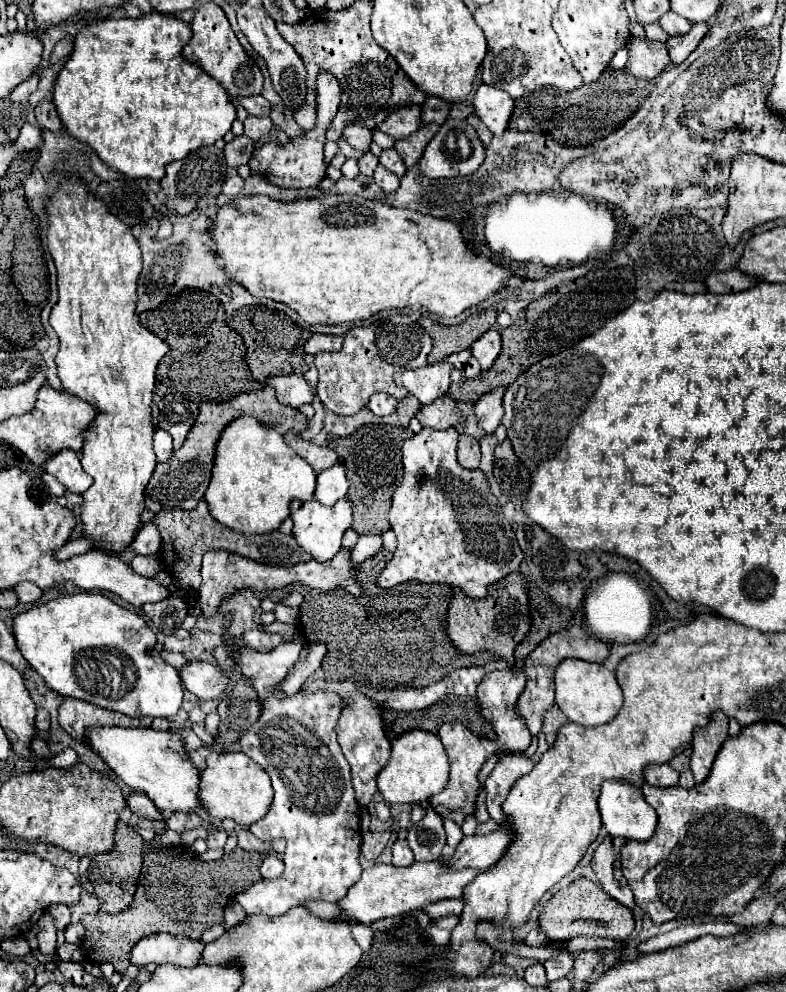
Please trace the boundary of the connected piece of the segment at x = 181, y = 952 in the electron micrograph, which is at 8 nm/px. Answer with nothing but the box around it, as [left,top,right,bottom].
[130,933,202,968]

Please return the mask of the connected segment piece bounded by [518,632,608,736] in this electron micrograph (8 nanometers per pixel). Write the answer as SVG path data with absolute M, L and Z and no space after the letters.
M564 632L552 634L548 640L544 640L534 652L528 654L524 662L524 674L526 674L526 686L518 702L518 712L520 716L526 718L528 730L532 736L540 734L542 728L542 718L544 712L554 704L554 670L560 660L564 658L580 658L586 662L602 662L608 656L608 644L596 640L596 638L586 638L586 640L572 640L564 636Z

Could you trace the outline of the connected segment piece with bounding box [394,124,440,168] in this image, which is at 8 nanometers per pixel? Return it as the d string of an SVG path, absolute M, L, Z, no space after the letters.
M426 124L422 126L416 134L404 138L404 140L396 140L394 148L396 152L402 156L406 168L414 168L420 160L420 156L424 154L424 148L428 146L428 142L436 136L436 132L440 130L440 124Z

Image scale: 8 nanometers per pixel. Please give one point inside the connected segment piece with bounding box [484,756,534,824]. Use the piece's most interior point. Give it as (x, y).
(510, 768)

